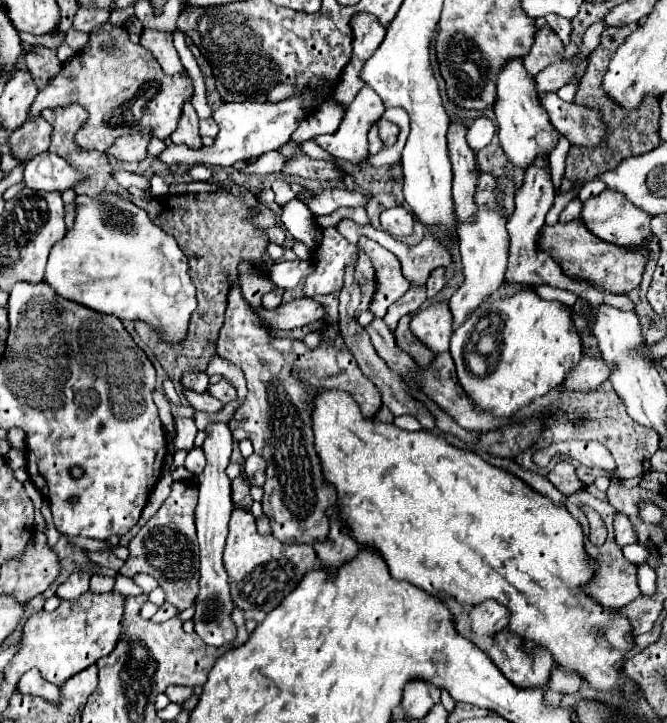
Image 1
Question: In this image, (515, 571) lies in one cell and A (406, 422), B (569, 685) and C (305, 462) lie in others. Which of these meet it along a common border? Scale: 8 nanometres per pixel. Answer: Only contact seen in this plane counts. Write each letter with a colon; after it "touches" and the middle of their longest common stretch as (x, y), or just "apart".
A: touches (405, 429)
B: touches (569, 670)
C: touches (313, 432)

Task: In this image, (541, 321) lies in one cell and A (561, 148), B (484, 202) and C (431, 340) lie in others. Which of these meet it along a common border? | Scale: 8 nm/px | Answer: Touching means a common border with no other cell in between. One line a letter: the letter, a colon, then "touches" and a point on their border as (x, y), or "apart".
A: apart
B: touches (472, 313)
C: touches (449, 340)

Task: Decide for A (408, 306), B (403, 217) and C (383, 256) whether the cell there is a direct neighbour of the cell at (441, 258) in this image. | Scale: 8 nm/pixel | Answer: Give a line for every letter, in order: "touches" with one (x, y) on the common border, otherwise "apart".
A: touches (417, 286)
B: touches (392, 235)
C: touches (391, 253)

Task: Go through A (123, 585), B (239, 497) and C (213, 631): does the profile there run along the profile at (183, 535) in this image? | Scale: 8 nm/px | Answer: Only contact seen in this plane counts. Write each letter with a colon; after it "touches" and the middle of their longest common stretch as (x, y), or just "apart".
A: touches (125, 575)
B: apart
C: touches (197, 539)

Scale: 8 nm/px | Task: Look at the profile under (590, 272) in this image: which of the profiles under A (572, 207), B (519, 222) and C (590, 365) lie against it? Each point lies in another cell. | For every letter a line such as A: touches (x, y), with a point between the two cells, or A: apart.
A: touches (568, 221)
B: touches (572, 277)
C: apart

